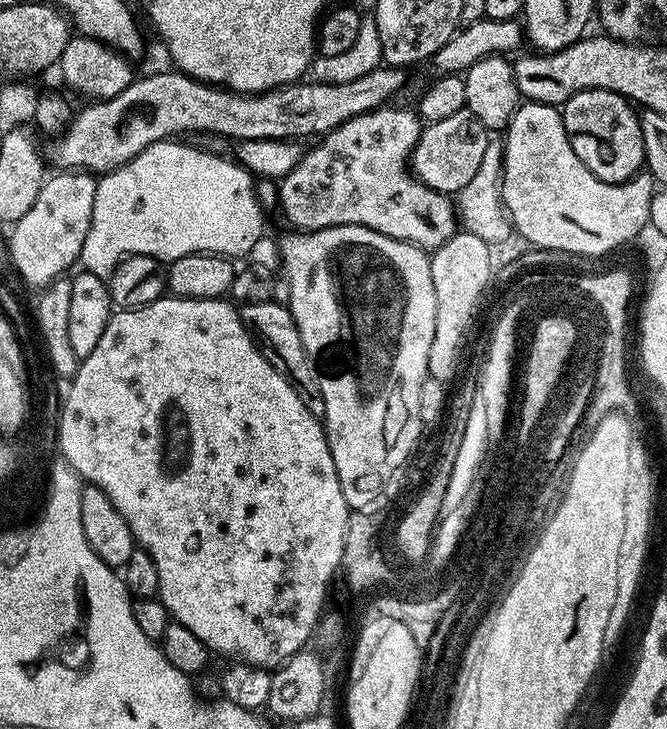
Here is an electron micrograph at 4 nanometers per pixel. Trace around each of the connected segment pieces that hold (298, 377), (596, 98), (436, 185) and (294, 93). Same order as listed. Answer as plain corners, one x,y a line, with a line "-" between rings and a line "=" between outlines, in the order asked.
275,299
263,300
262,302
250,302
239,305
240,320
246,326
252,339
260,346
260,353
294,386
294,394
302,398
306,410
310,414
323,417
324,403
322,402
322,390
318,382
314,382
314,374
310,370
310,362
306,358
306,350
302,346
302,334
298,334
298,326
292,317
292,311
288,309
287,303
276,304
=
582,90
562,105
562,115
574,154
602,182
621,184
645,167
640,117
637,109
617,92
=
465,107
458,110
458,114
442,118
442,122
429,124
421,131
412,151
410,167
416,173
416,179
426,186
439,192
458,194
462,186
474,178
482,163
482,154
486,154
489,139
489,129
484,128
482,122
478,122
478,118
474,118
474,114
=
381,66
370,70
370,74
362,74
362,78
354,78
354,82
341,84
322,84
297,82
286,84
282,88
272,88
269,92
234,92
230,88
205,84
203,80
195,80
179,70
172,72
156,72
153,76
133,79
122,94
114,94
109,100
98,100
89,103
75,113
72,124
61,135
51,141
52,160
60,170
79,170
91,174
107,174
130,162
142,150
152,144
169,138
179,137
179,132
213,132
216,136
225,136
231,142
241,140
285,140
293,141
296,136
312,136
319,138
326,132
332,132
342,122
364,112
372,112
375,108
385,107
404,88
405,69

